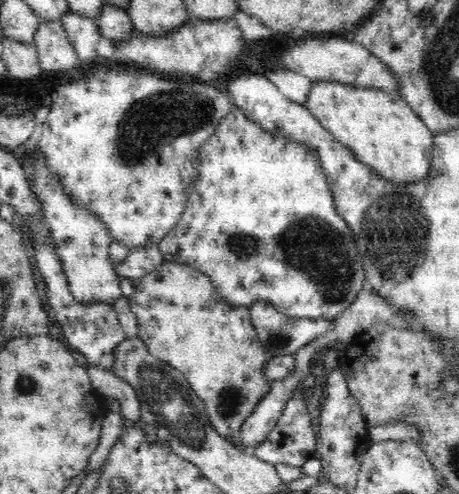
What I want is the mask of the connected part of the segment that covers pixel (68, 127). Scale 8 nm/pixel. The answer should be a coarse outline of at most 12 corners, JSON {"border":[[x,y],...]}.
{"border":[[96,66],[38,149],[128,249],[180,224],[215,83]]}

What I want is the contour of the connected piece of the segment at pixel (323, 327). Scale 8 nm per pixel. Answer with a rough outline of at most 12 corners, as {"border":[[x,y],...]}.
{"border":[[267,302],[248,307],[273,358],[295,356],[333,320],[292,318]]}

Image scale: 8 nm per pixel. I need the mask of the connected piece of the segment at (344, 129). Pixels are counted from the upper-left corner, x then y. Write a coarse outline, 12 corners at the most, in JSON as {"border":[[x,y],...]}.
{"border":[[314,81],[305,105],[356,160],[424,180],[431,131],[404,98]]}

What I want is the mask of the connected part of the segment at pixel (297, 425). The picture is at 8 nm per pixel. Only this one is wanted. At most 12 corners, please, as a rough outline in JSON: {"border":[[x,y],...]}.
{"border":[[302,392],[252,452],[273,465],[316,459],[317,430]]}

